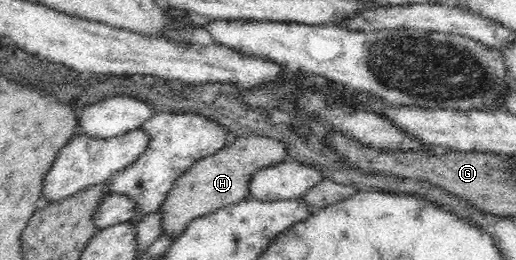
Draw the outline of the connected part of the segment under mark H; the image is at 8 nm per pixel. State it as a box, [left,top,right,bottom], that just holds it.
[158,131,286,236]

